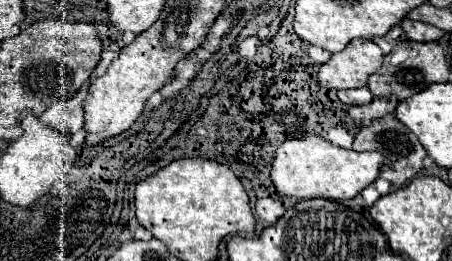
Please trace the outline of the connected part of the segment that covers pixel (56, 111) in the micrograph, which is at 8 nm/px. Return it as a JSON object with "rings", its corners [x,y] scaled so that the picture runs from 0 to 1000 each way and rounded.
{"rings":[[[188,318],[157,379],[131,387],[126,402],[108,410],[108,418],[91,441],[95,471],[108,471],[108,479],[135,471],[135,479],[144,479],[139,510],[148,510],[148,517],[170,510],[170,502],[184,487],[184,441],[188,441],[188,425],[184,425],[184,387],[192,379],[192,356],[197,356],[192,333],[197,333],[197,318]]]}

